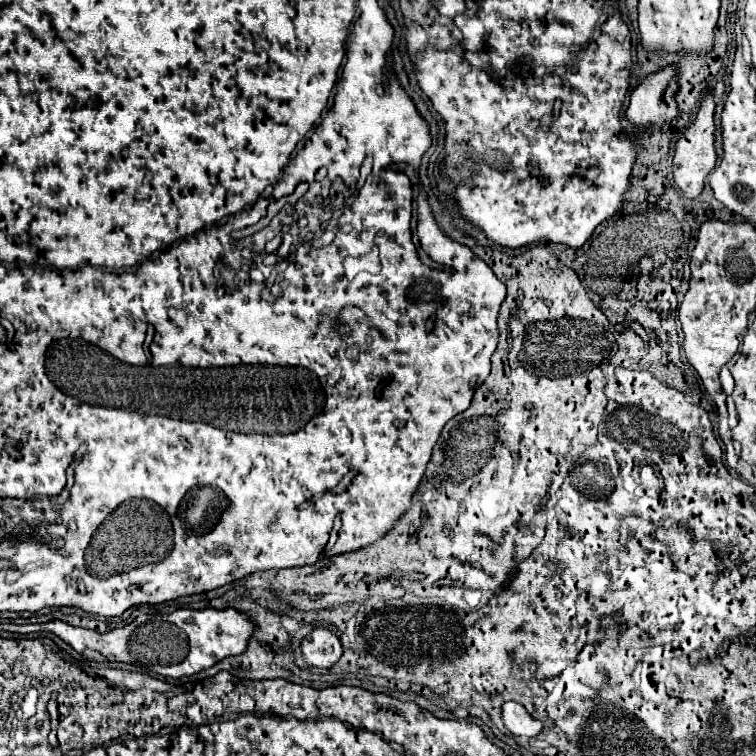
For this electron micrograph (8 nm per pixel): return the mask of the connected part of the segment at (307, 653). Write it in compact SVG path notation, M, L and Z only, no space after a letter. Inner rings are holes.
M322 626L314 628L300 642L300 650L302 650L306 664L316 666L316 668L332 668L344 652L338 634L328 628L322 628Z

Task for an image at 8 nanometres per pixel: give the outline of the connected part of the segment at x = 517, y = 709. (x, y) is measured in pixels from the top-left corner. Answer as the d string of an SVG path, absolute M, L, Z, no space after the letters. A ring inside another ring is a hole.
M506 702L502 706L502 722L510 730L512 736L518 736L518 738L524 738L524 740L534 738L544 730L544 724L534 720L526 712L526 708L518 702Z

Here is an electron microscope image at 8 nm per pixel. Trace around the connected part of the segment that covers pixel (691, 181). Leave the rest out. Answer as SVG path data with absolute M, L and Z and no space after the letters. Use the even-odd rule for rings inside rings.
M708 94L704 96L698 116L694 120L694 124L680 136L680 140L676 142L676 154L674 154L674 184L678 190L684 192L684 196L688 198L696 198L702 188L704 188L704 180L710 174L710 170L716 164L716 150L714 150L714 96Z

